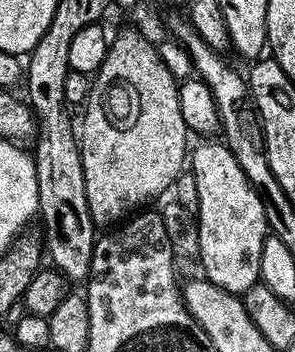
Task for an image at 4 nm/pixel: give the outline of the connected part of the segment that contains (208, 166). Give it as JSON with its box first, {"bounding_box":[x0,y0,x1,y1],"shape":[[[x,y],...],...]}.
{"bounding_box":[188,141,268,296],"shape":[[[202,141],[198,148],[193,148],[188,159],[188,167],[196,181],[196,193],[198,194],[198,214],[196,216],[199,233],[199,251],[197,258],[202,259],[202,267],[205,278],[216,284],[220,289],[230,291],[236,296],[245,296],[248,289],[252,289],[260,281],[261,273],[261,249],[263,240],[268,235],[266,218],[264,217],[264,205],[260,205],[260,197],[256,197],[256,189],[244,177],[244,169],[225,142],[210,143],[214,141]]]}

